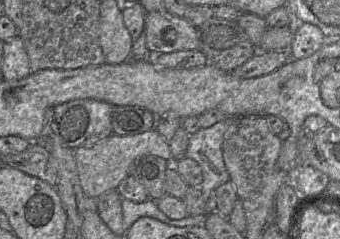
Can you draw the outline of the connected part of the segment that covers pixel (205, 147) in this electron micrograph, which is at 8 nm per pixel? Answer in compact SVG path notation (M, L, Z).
M227 117L189 136L185 156L196 161L202 169L201 190L205 203L217 187L230 180L222 153L224 133L229 124L230 117Z

